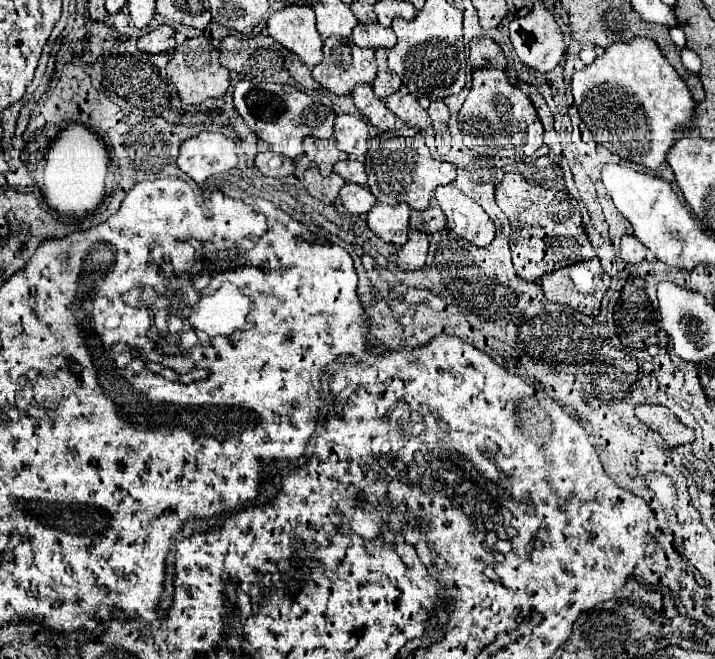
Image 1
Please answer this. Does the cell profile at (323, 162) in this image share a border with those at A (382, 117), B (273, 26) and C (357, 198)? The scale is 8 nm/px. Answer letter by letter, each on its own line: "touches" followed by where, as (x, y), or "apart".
A: apart
B: apart
C: apart

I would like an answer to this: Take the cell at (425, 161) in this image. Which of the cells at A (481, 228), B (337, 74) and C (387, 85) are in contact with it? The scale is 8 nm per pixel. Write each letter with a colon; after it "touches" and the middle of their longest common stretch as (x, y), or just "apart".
A: touches (441, 185)
B: apart
C: apart

